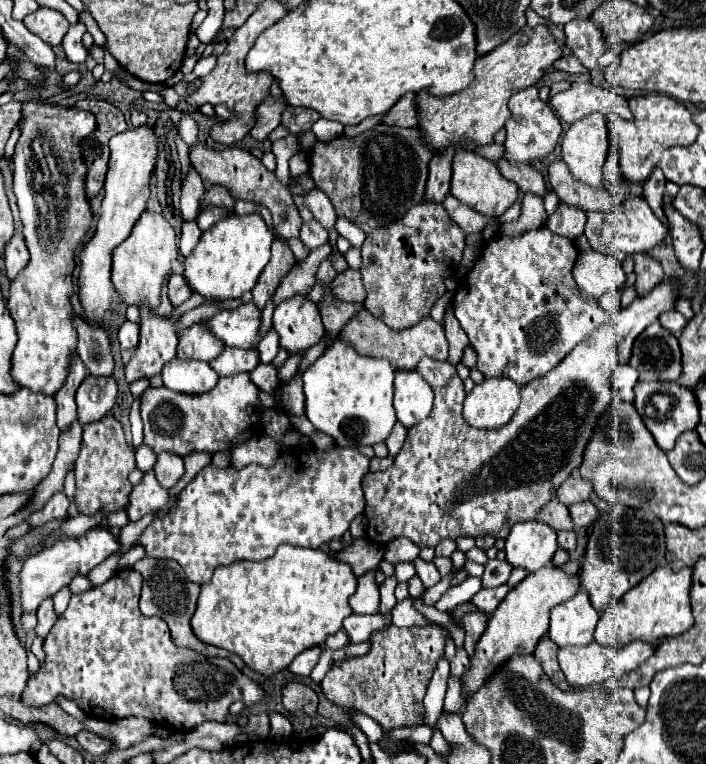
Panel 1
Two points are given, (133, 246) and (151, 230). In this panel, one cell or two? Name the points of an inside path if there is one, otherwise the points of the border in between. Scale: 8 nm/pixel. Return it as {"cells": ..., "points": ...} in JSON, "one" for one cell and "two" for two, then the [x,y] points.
{"cells":"one","points":[[143,240]]}

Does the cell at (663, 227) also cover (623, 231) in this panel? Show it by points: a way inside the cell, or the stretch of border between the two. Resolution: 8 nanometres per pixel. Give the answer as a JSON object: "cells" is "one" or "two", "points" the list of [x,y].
{"cells":"one","points":[[643,228]]}

